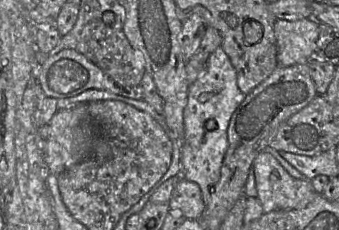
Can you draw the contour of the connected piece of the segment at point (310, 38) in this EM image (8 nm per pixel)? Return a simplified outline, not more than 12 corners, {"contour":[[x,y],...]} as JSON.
{"contour":[[274,23],[277,65],[315,56],[319,23]]}

